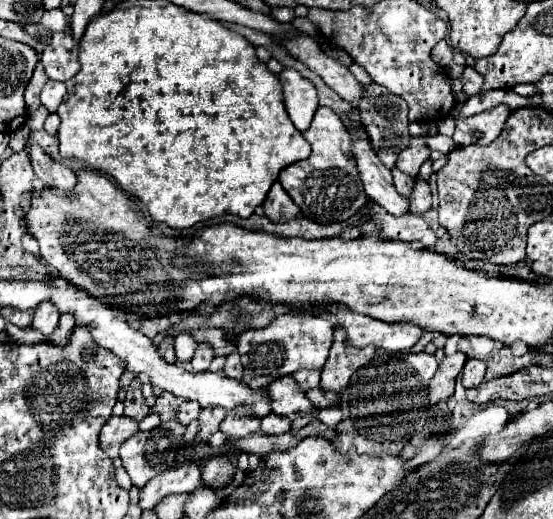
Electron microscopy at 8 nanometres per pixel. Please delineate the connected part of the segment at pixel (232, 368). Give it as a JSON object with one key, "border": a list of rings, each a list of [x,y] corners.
{"border":[[[233,352],[233,354],[227,356],[223,374],[229,376],[229,378],[237,378],[237,380],[243,378],[243,366],[241,366],[241,360],[239,360],[239,354],[237,352]]]}

